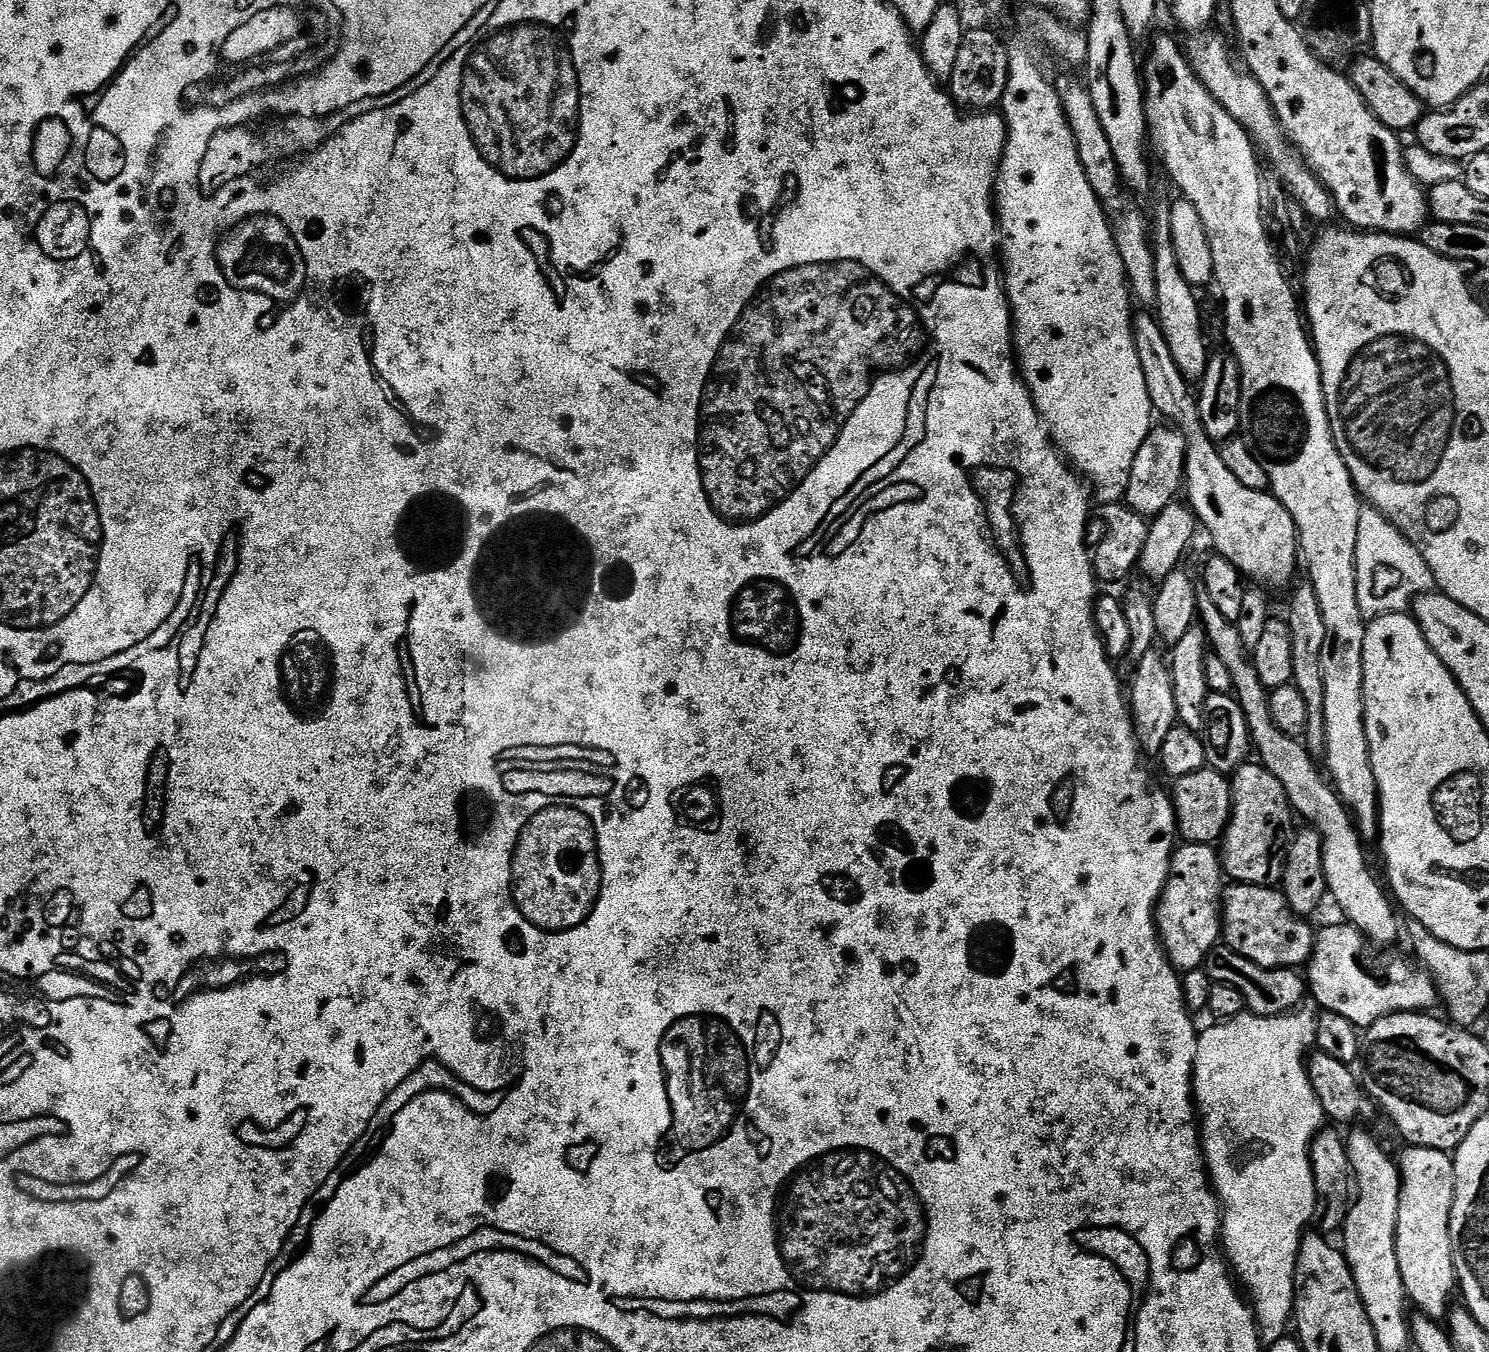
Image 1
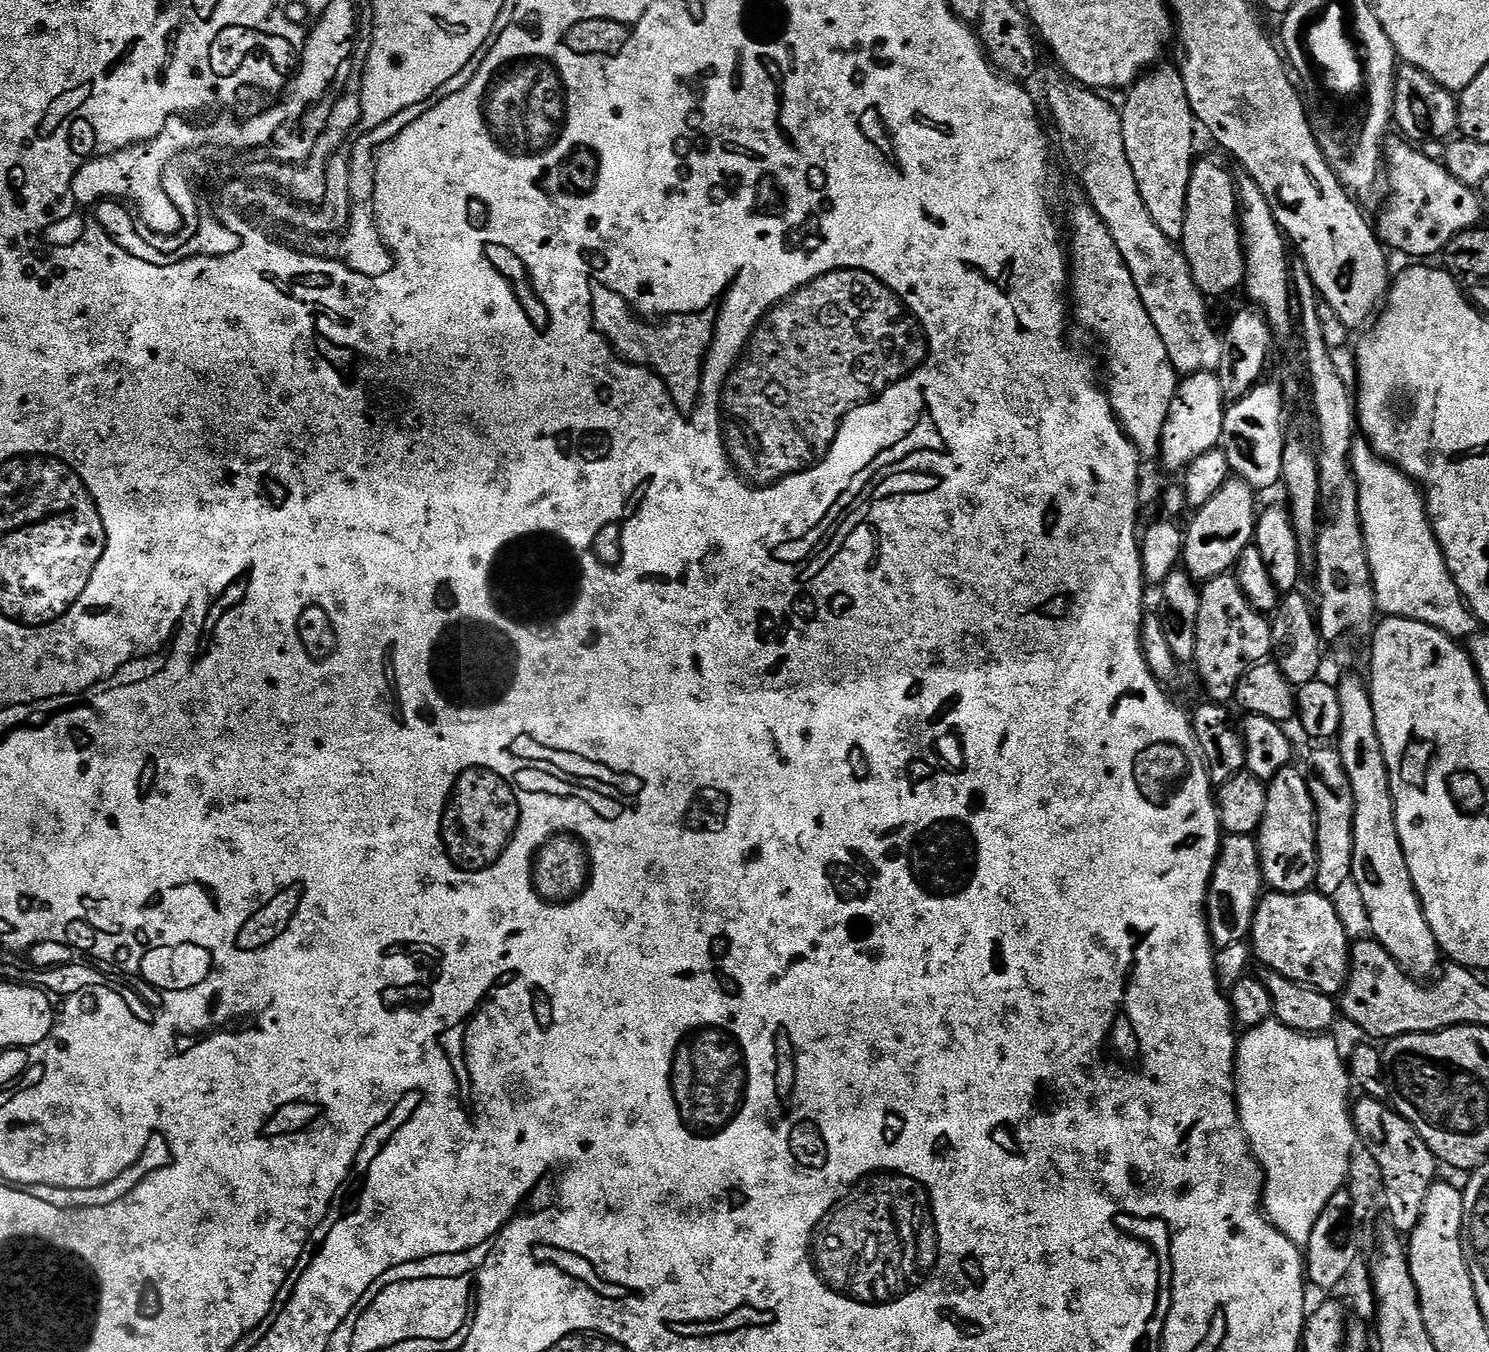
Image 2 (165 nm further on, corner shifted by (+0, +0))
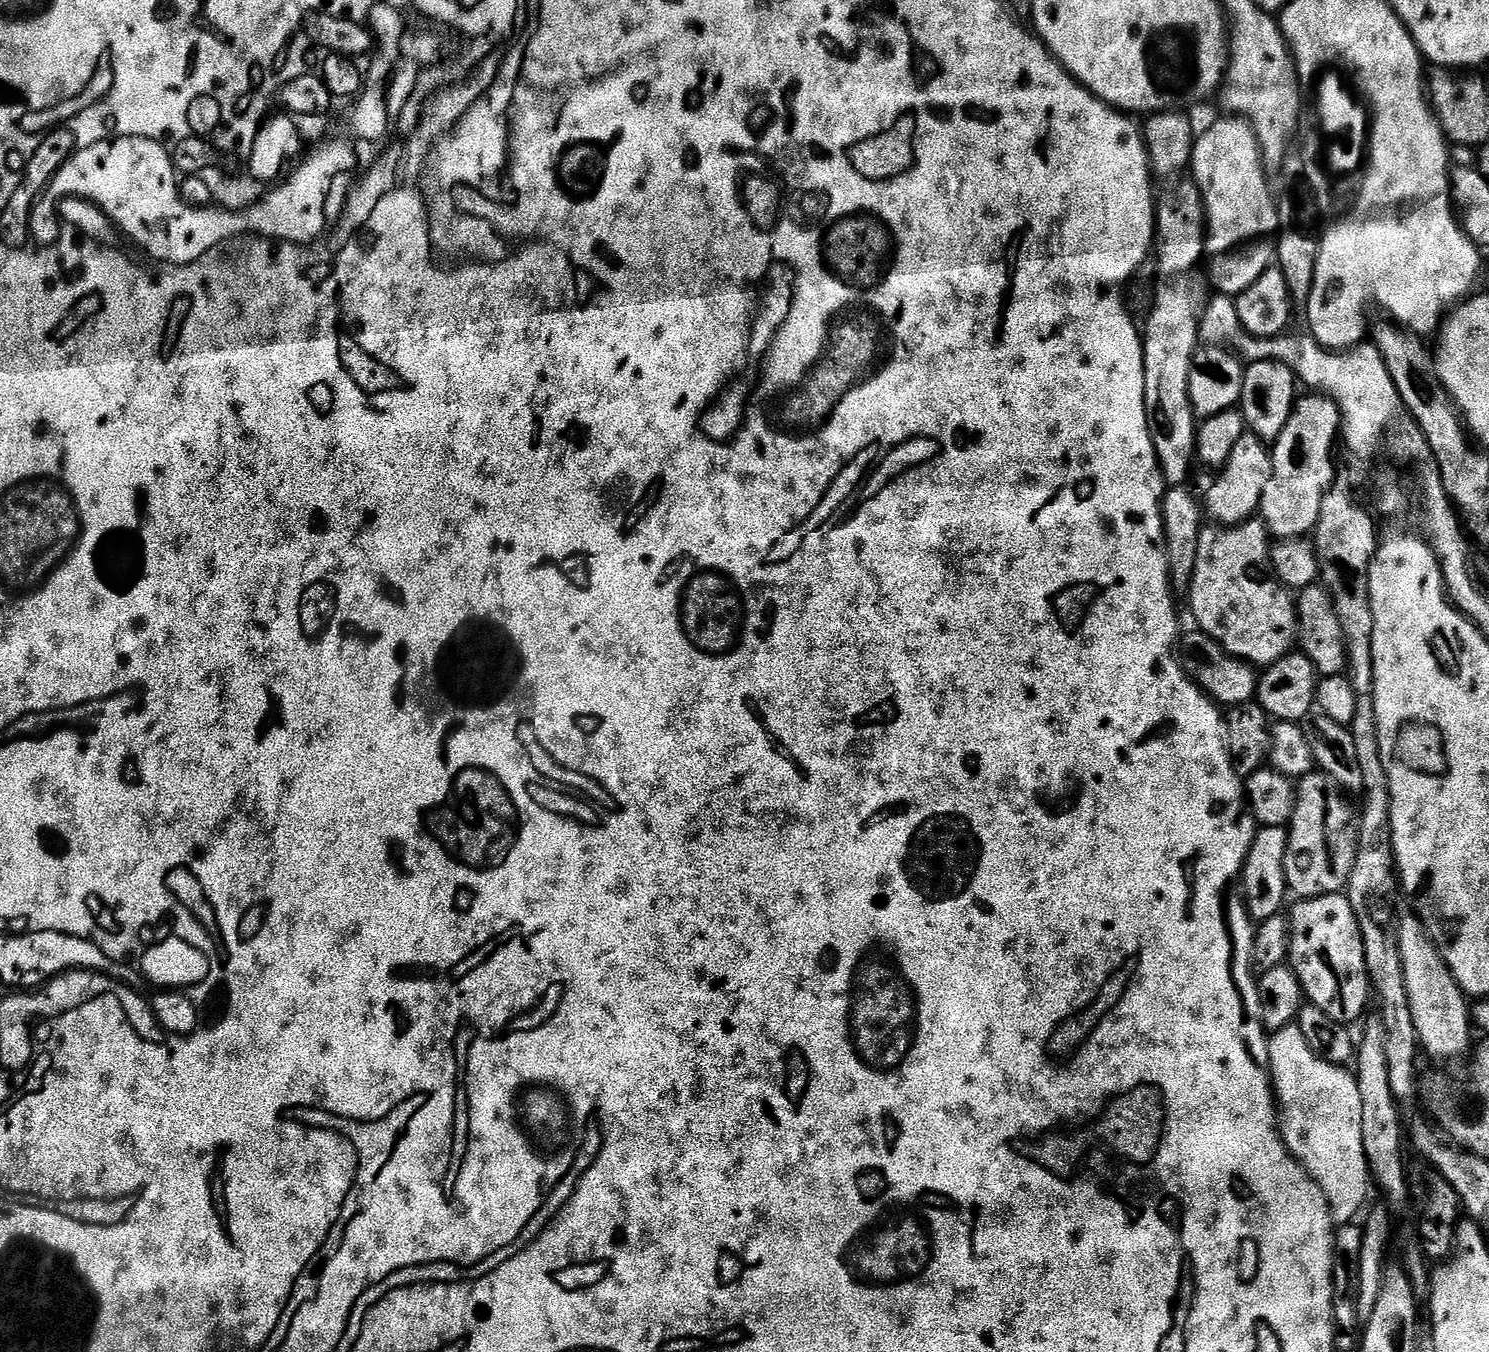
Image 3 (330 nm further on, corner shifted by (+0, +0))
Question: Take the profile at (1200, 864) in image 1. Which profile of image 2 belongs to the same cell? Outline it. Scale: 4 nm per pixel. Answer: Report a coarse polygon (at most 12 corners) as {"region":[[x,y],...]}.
{"region":[[1225,835],[1206,905],[1217,949],[1249,939],[1260,845]]}

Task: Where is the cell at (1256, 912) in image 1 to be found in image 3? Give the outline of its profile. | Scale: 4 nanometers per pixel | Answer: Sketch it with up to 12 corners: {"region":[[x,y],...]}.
{"region":[[1347,895],[1297,899],[1287,963],[1307,1003],[1363,1021],[1370,985]]}

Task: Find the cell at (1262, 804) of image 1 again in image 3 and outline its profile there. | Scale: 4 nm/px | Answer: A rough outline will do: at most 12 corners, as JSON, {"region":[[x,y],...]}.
{"region":[[1334,778],[1299,780],[1287,825],[1288,891],[1301,900],[1347,889],[1332,844],[1355,845],[1357,821]]}

